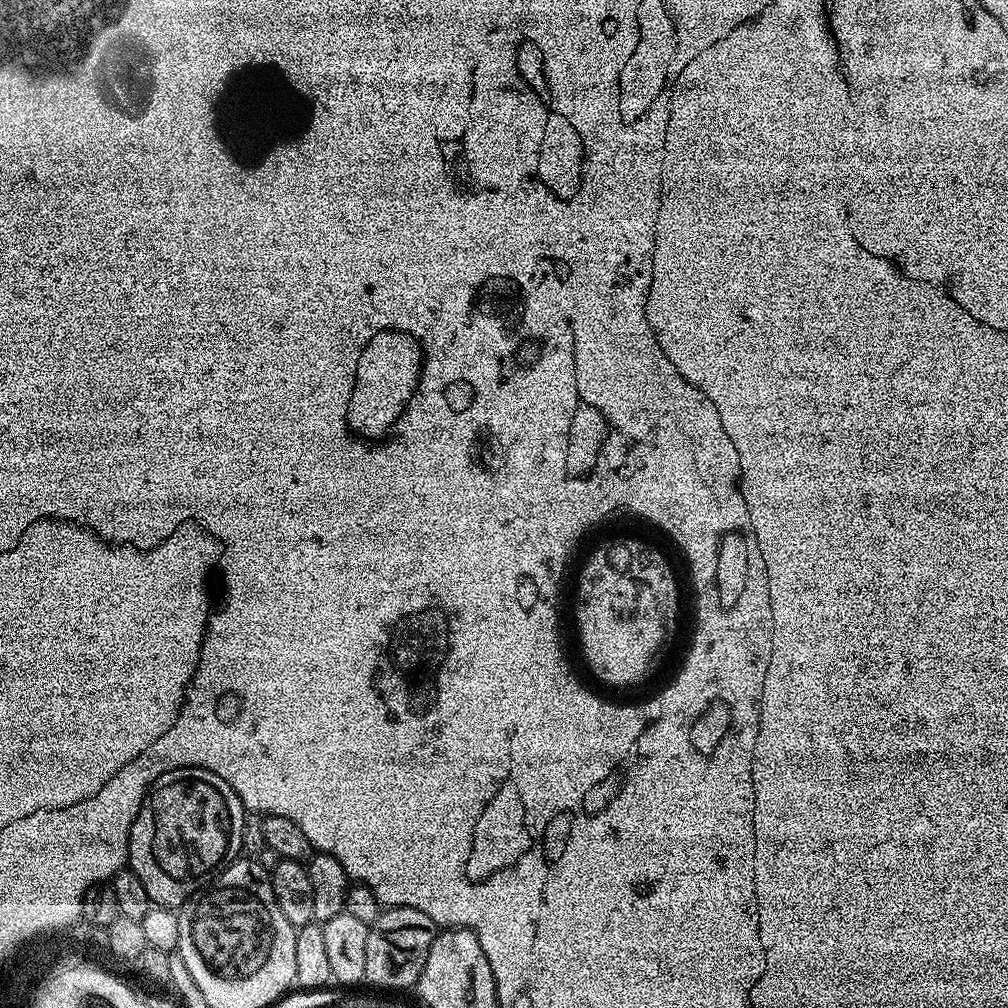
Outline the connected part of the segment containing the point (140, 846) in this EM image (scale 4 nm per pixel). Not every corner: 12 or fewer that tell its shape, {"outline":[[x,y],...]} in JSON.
{"outline":[[199,766],[157,775],[126,837],[155,907],[241,855],[244,803]]}

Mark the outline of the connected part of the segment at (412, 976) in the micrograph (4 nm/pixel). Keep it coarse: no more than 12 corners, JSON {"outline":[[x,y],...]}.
{"outline":[[413,908],[381,911],[364,980],[419,983],[438,926]]}

